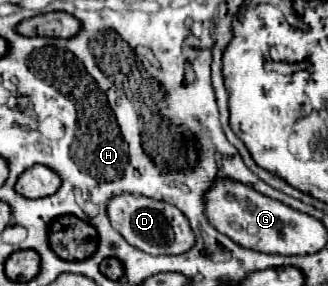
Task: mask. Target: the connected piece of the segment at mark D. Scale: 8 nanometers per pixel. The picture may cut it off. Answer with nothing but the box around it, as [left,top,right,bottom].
[107,193,195,255]

